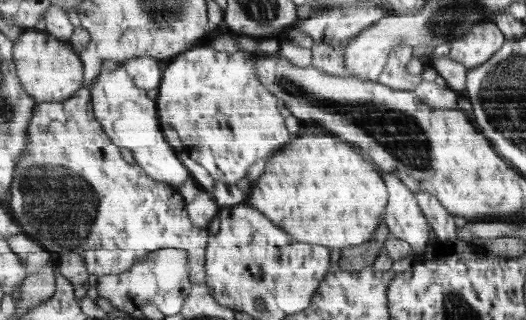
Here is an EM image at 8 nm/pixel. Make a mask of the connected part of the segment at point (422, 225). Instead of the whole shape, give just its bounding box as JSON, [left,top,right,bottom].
[382,173,430,255]

